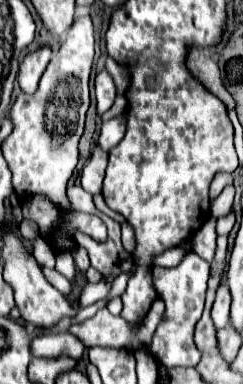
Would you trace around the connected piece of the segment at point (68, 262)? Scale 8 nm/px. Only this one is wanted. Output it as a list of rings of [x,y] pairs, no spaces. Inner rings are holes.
[[[58,252],[56,254],[56,270],[66,276],[70,282],[76,280],[76,264],[70,252]]]

